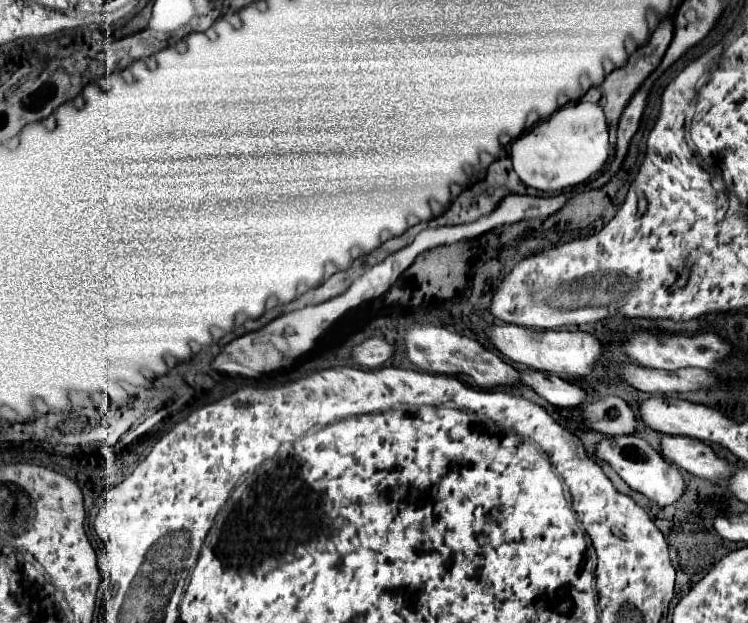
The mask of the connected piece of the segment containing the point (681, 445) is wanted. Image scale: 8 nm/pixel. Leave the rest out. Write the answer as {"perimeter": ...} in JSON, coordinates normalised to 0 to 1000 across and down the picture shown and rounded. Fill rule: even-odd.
{"perimeter":[[[886,700],[884,732],[910,754],[945,767],[951,774],[972,764],[977,754],[977,748],[969,738],[959,735],[943,709],[918,700]]]}

